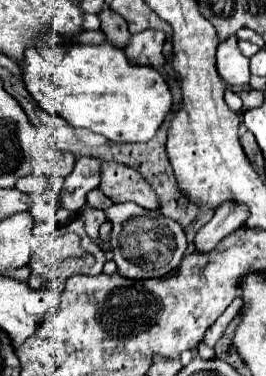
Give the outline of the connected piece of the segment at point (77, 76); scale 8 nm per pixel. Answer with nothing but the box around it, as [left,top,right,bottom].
[21,45,171,143]

